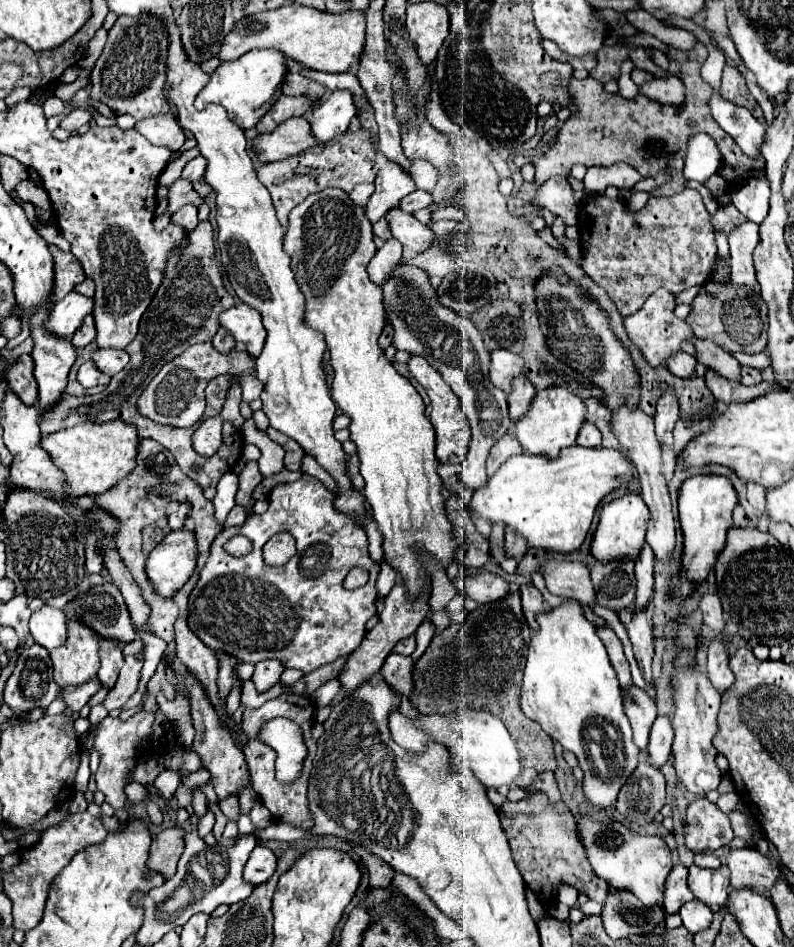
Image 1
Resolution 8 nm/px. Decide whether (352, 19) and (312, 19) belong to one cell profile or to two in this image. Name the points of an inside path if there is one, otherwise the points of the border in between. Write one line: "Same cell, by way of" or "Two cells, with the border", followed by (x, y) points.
Same cell, by way of (333, 19)

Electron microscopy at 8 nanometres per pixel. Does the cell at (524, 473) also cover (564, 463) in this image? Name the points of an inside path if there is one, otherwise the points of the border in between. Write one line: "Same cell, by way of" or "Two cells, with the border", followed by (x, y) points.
Same cell, by way of (544, 470)

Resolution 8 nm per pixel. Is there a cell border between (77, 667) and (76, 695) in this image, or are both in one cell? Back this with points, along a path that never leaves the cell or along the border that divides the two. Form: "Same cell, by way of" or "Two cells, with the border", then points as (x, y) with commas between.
Two cells, with the border (60, 689), (68, 688), (69, 686), (84, 685), (85, 682), (92, 681), (92, 679), (95, 676), (97, 676)

